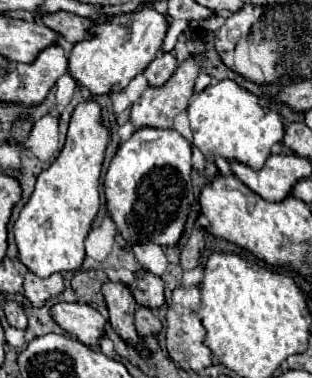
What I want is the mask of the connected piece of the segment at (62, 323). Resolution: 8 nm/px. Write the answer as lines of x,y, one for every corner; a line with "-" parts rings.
80,302
54,304
52,316
64,332
72,334
90,348
96,348
100,344
100,338
104,336
106,318
90,304
80,304

